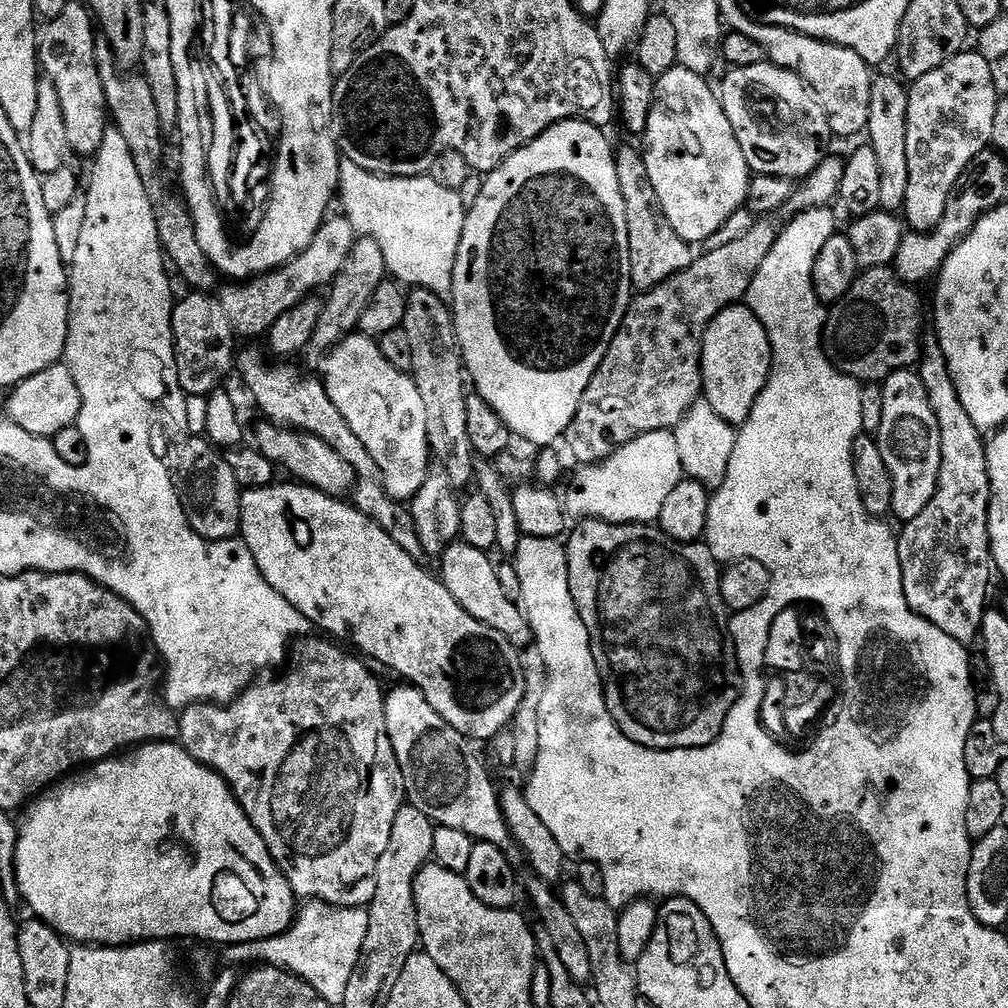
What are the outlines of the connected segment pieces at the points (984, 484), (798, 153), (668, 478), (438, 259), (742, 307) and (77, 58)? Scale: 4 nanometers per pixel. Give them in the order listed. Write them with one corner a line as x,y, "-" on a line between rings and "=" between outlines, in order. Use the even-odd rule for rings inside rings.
921,355
918,371
938,422
940,473
934,498
930,498
926,510
899,529
902,586
913,612
938,626
942,634
950,634
950,638
968,646
980,635
980,623
989,607
988,583
992,576
994,580
992,551
988,548
990,482
986,440
963,409
944,356
=
771,62
732,68
724,76
724,85
719,85
718,95
730,126
734,126
738,146
742,146
742,154
755,175
783,176
796,182
823,162
824,147
833,134
820,101
797,72
=
675,431
647,432
611,452
599,464
575,469
568,489
562,492
565,513
581,520
605,520
611,524
652,524
659,521
662,502
685,475
678,454
=
341,159
340,162
340,187
338,189
338,204
341,204
343,215
348,217
348,221
352,223
354,229
361,237
370,238
380,247
380,253
384,259
384,267
401,285
411,286
412,288
425,288
434,294
447,297
452,292
452,281
456,270
456,255
458,254
458,246
462,238
462,230
464,229
464,217
466,211
463,208
462,199
459,197
457,189
447,188
446,186
438,186
438,182
434,182
431,175
423,176
377,176
374,172
367,172
362,166
358,166
354,162
=
747,303
723,308
704,335
700,355
700,383
703,399
726,423
739,426
746,422
758,394
762,392
772,372
772,347
764,323
753,314
=
74,2
69,3
55,20
47,21
38,36
38,64
54,90
58,90
68,147
75,155
77,152
88,158
95,157
102,144
104,129
110,124
108,99
96,64
97,43
98,32
91,11
84,6
79,8

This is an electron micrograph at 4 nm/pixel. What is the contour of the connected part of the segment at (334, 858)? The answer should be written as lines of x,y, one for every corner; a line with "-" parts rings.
311,636
295,641
290,652
292,669
285,676
280,676
277,680
261,679
259,682
253,682
236,699
229,700
226,704
201,702
188,705
178,716
178,740
195,760
219,772
223,780
230,785
232,793
236,795
236,801
240,803
258,834
262,834
274,862
284,871
284,876
296,891
297,897
305,901
320,900
324,904
333,904
336,908
362,908
372,903
376,889
378,858
382,858
382,853
386,851
386,845
390,843
390,830
394,830
394,818
398,818
398,810
406,802
402,766
398,766
398,758
394,754
394,746
386,730
385,685
380,685
379,678
363,664
365,661
359,655
351,656
346,649
336,645
339,643
331,639
319,640
318,637

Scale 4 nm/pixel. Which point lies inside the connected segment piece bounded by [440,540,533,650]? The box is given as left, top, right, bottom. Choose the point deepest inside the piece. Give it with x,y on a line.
469,574

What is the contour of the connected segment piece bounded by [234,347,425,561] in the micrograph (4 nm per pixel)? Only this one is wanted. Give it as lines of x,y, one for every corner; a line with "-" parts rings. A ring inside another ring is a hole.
241,347
234,357
235,371
237,373
240,371
249,394
256,399
257,406
268,415
265,417
278,426
316,436
326,446
333,448
338,458
342,458
342,462
349,464
356,475
355,507
369,516
378,526
382,526
382,530
386,530
386,534
390,534
390,538
394,538
394,542
398,542
398,546
402,546
402,550
406,550
410,558
423,561
425,554
422,550
422,542
418,542
418,530
414,530
411,507
407,503
395,500
386,490
384,475
378,462
370,458
370,450
362,446
358,434
354,434
354,430
346,426
346,418
338,414
338,406
330,402
330,394
326,394
323,379
316,377
315,380
312,376
303,376
292,362
268,364
269,357
265,356
256,348

